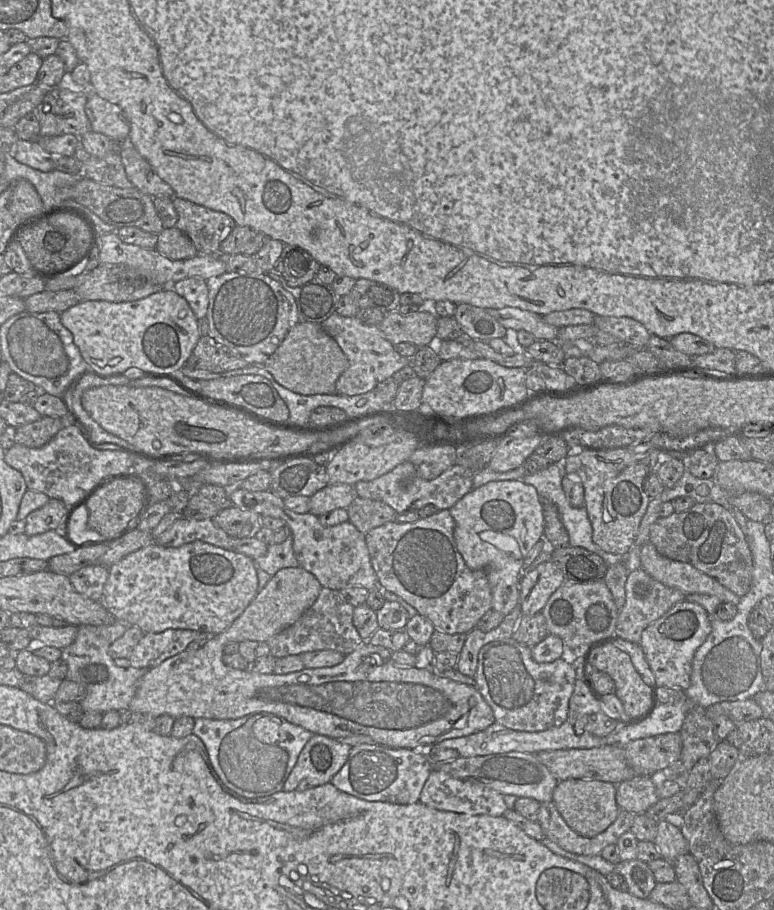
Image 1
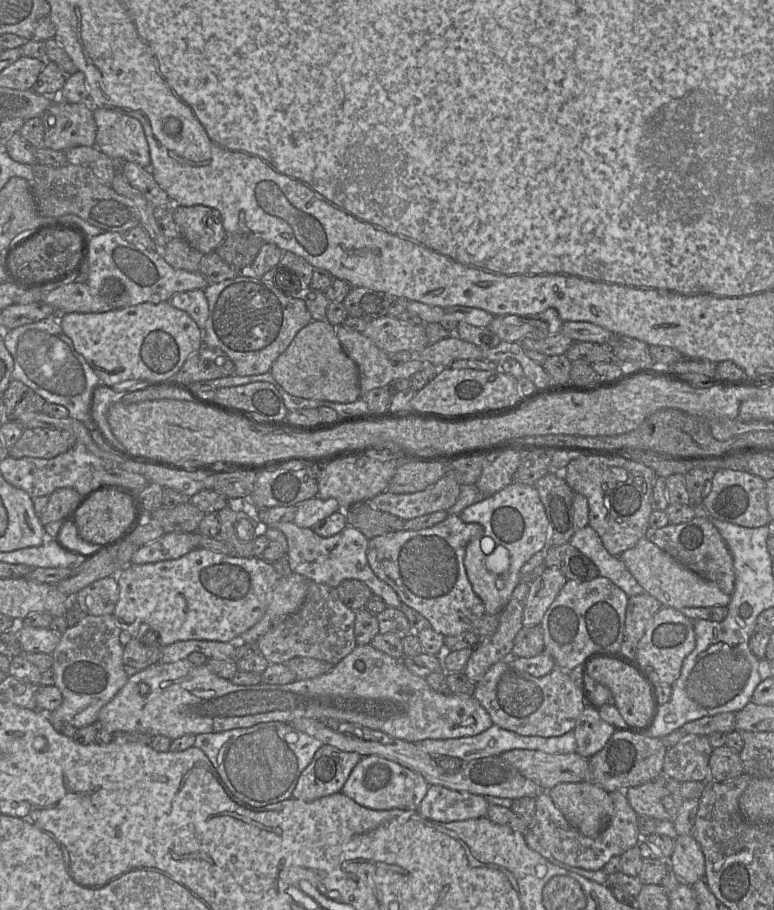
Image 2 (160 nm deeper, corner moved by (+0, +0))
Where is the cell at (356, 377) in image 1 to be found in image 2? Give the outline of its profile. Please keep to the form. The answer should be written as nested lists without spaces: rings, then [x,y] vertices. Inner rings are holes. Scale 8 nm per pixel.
[[[343,325],[336,326],[336,333],[343,350],[358,367],[361,396],[388,385],[394,379],[410,378],[422,369],[423,362],[419,358],[403,363],[393,362],[389,354],[363,333]]]

